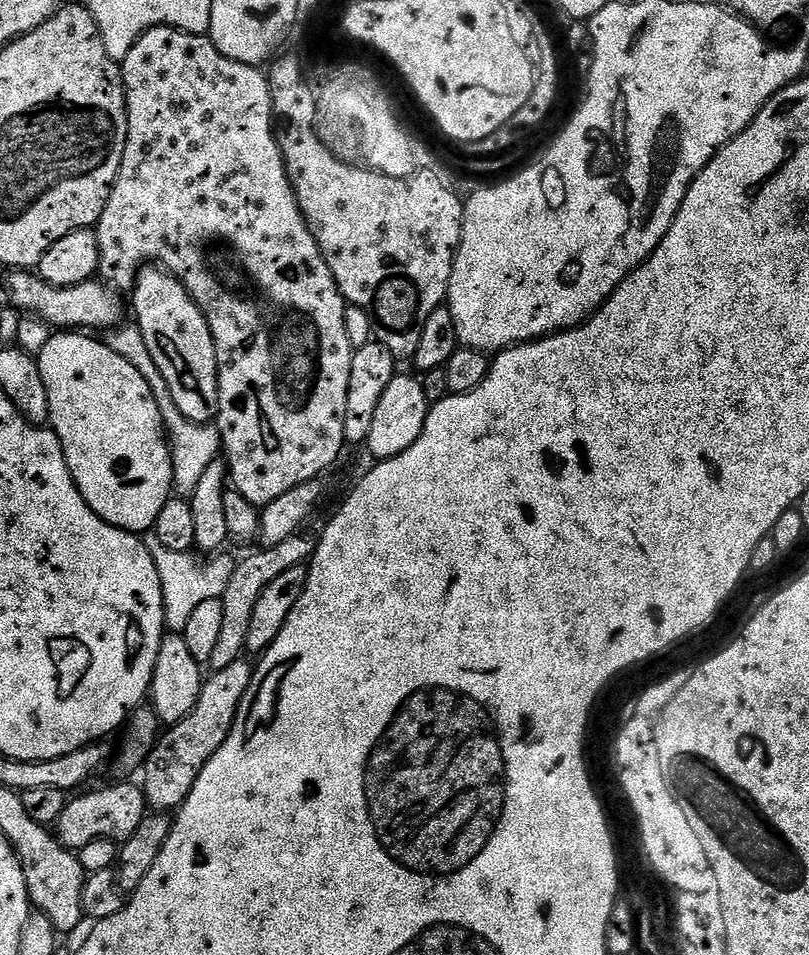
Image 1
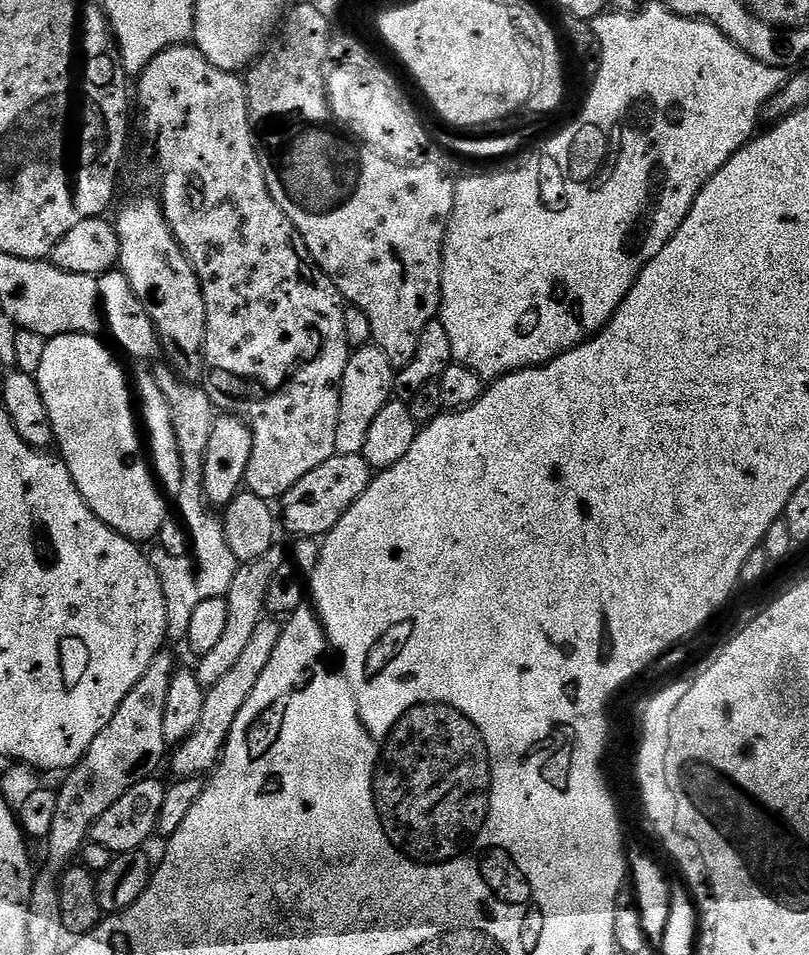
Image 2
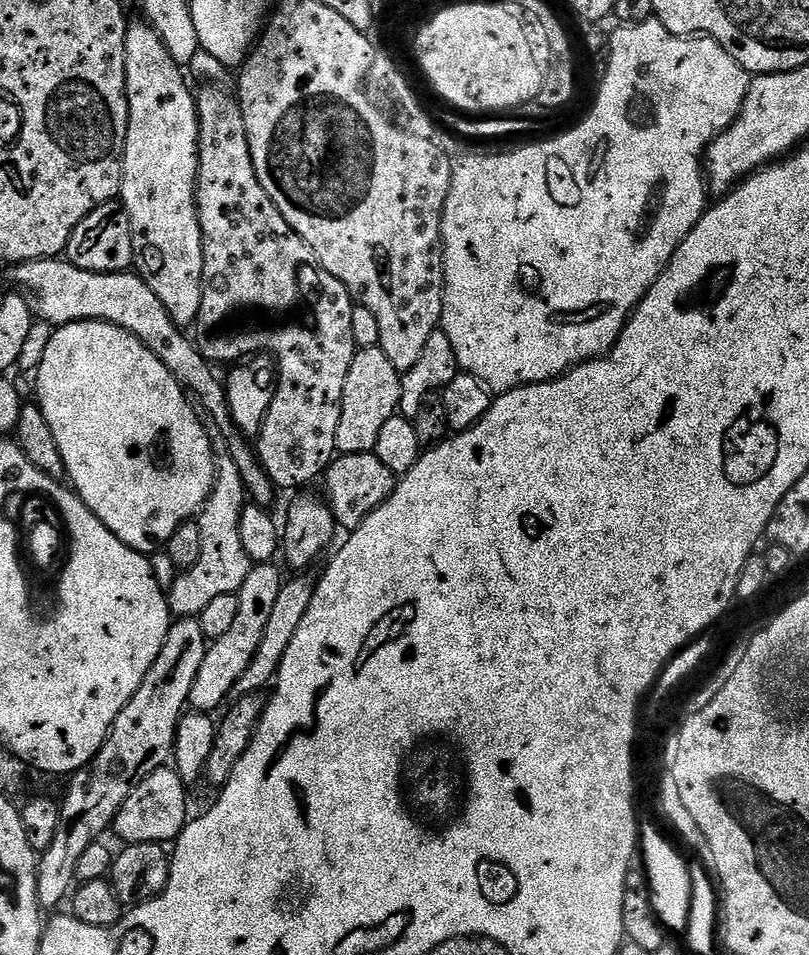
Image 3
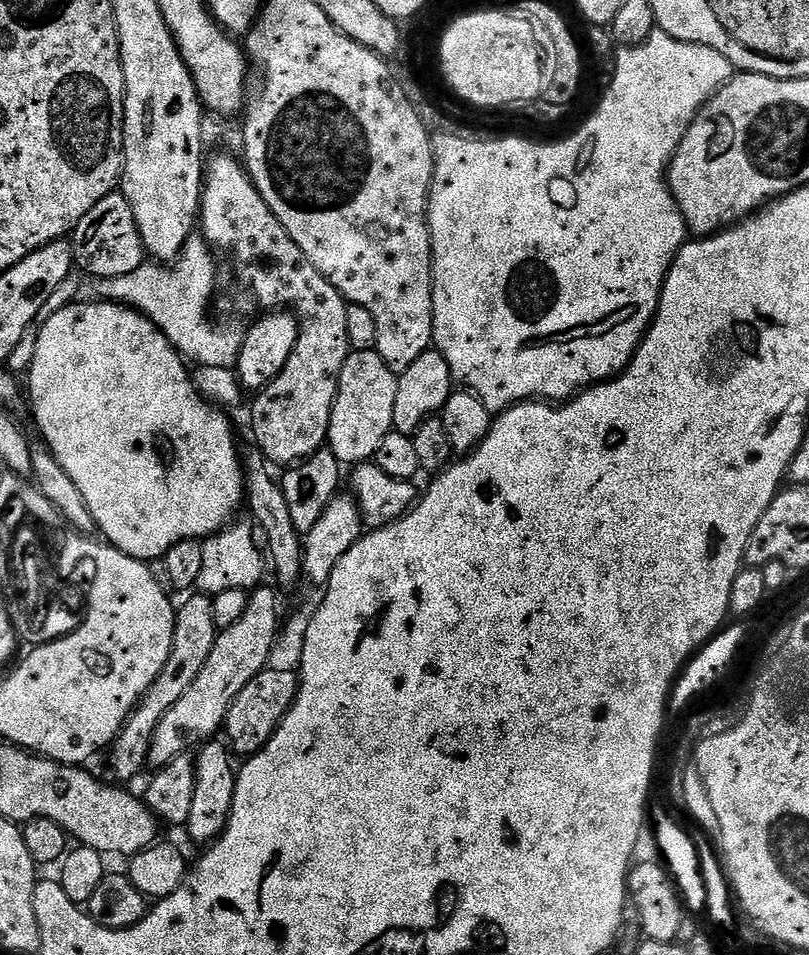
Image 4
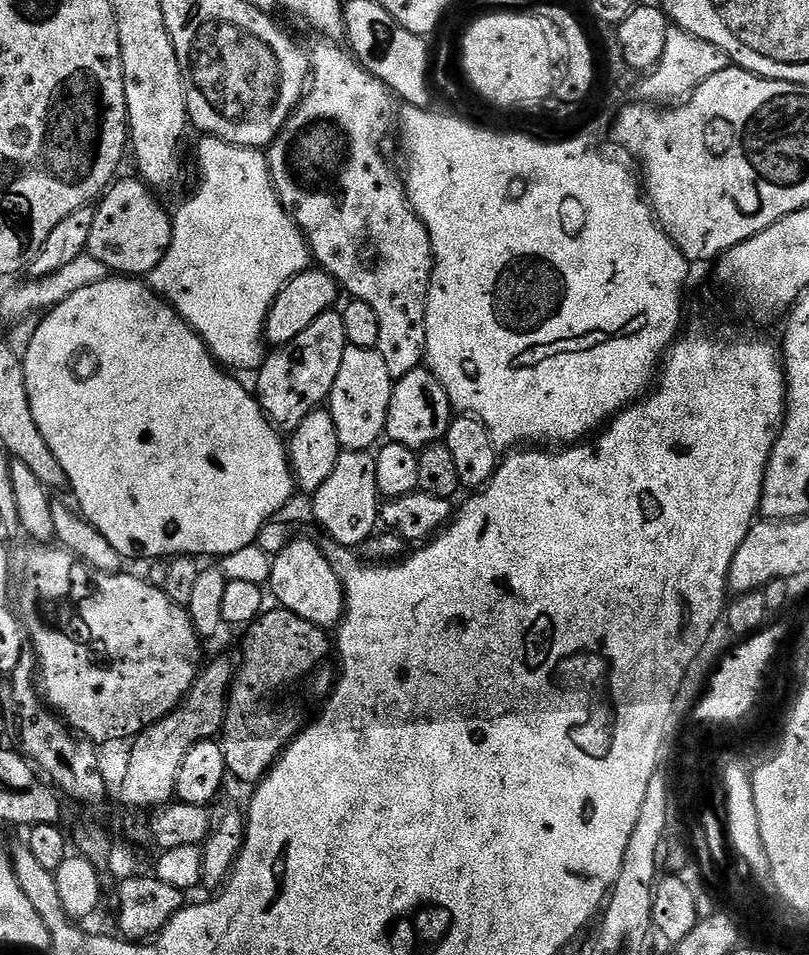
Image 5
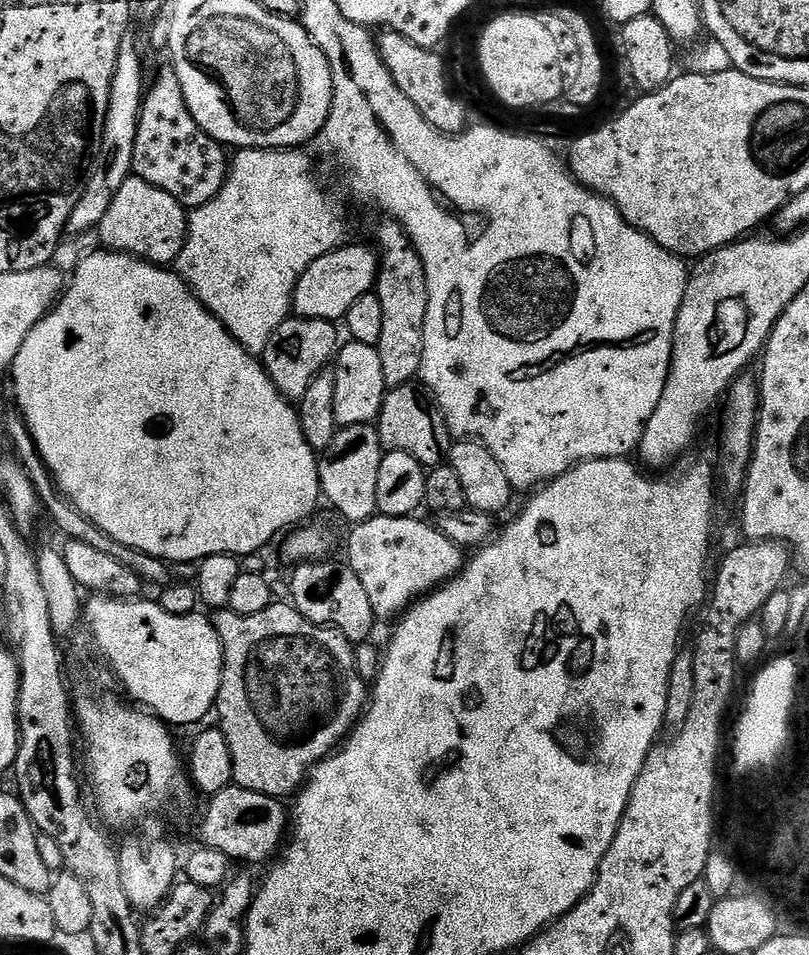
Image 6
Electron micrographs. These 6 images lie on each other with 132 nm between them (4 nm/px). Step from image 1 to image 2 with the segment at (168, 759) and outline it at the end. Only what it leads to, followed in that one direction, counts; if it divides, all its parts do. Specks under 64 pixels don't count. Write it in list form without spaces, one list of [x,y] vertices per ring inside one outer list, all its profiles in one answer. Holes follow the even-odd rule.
[[[265,618],[258,622],[258,626],[254,629],[254,635],[250,637],[250,643],[244,647],[244,651],[238,658],[238,663],[230,669],[230,674],[225,674],[218,682],[214,682],[212,688],[207,689],[204,694],[204,705],[202,706],[202,719],[198,722],[198,726],[187,739],[180,744],[175,745],[173,754],[170,756],[170,764],[172,760],[173,777],[183,778],[185,776],[199,776],[208,774],[215,769],[220,763],[220,758],[224,754],[224,747],[230,738],[230,730],[234,726],[234,718],[238,718],[238,710],[242,710],[242,706],[246,706],[246,698],[250,698],[254,686],[258,686],[258,678],[262,678],[262,670],[266,670],[266,666],[270,663],[270,657],[274,654],[274,646],[278,646],[278,638],[282,624],[279,619]]]

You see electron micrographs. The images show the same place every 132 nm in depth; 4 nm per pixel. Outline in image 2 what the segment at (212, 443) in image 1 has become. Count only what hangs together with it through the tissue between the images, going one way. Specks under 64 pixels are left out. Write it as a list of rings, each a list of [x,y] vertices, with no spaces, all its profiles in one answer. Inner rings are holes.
[[[167,363],[160,364],[154,371],[154,379],[158,390],[166,398],[166,402],[172,411],[172,421],[176,427],[176,437],[180,443],[180,461],[185,466],[182,486],[178,496],[184,500],[204,500],[204,473],[201,471],[204,467],[204,455],[206,446],[210,443],[210,430],[214,430],[214,422],[218,415],[216,404],[212,401],[212,396],[202,389],[196,388],[195,383],[181,378]]]

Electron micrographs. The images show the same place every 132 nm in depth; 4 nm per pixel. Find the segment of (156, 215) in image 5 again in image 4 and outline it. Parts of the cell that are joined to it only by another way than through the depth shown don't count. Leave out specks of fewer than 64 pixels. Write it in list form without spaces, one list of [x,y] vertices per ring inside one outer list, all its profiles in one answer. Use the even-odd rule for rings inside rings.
[[[117,190],[111,192],[82,222],[78,222],[75,232],[71,233],[72,259],[75,267],[80,268],[91,278],[109,280],[122,274],[130,274],[138,270],[138,266],[146,263],[144,243],[138,234],[138,222],[134,222],[134,210],[130,210],[130,202]]]

